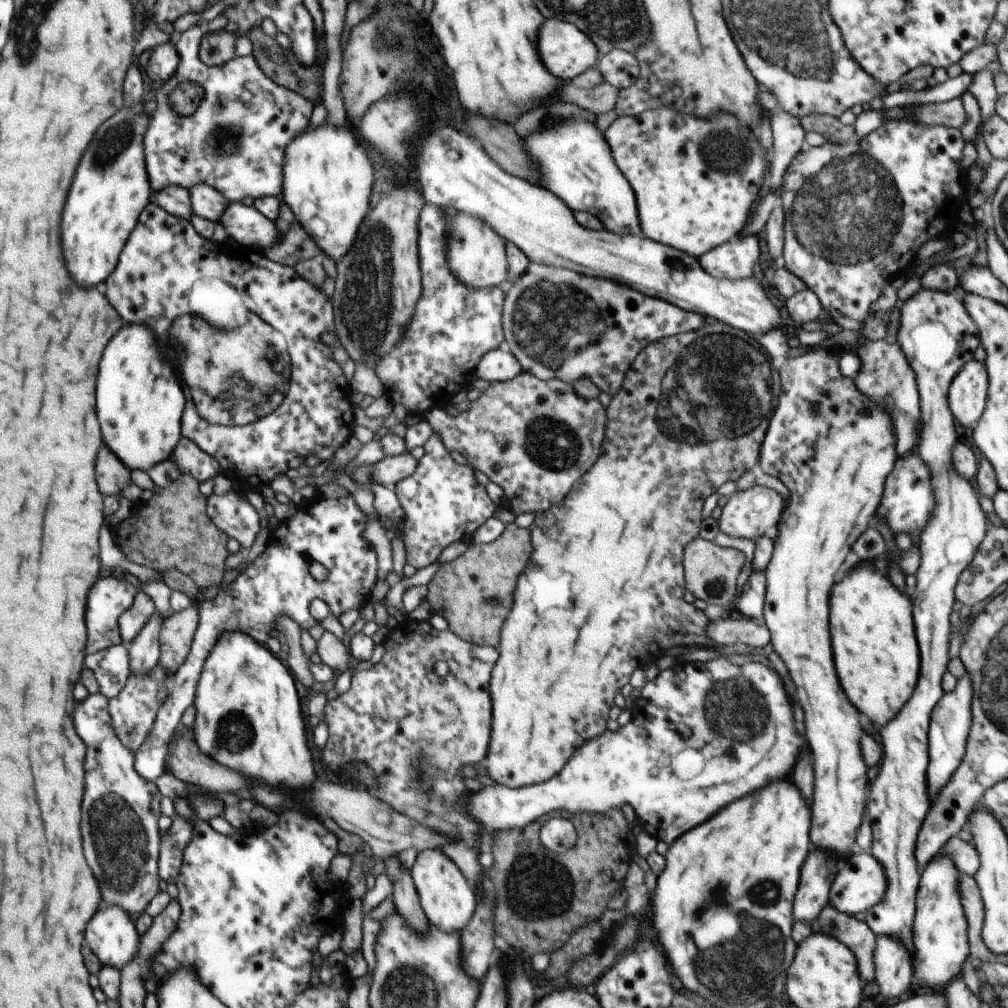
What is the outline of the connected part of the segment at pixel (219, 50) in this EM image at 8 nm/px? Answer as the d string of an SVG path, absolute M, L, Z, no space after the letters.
M222 29L208 32L200 45L200 57L207 65L222 66L236 58L234 44L238 35Z

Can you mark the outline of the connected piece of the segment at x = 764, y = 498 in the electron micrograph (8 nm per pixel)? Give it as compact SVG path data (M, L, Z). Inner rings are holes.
M755 484L748 490L736 491L729 496L728 502L722 507L722 514L717 520L719 530L728 534L728 536L734 536L734 538L755 540L769 534L776 528L781 520L785 505L785 501L778 492L762 485Z

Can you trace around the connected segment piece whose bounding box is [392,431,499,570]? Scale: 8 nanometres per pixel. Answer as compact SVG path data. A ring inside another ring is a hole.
M435 431L424 447L425 455L414 474L392 487L404 514L402 539L407 563L417 570L438 560L442 550L452 542L469 539L499 507L490 499L485 486L478 484L470 464L451 454Z

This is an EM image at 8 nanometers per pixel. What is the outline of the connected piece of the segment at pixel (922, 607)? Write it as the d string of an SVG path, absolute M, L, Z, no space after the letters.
M921 287L921 289L916 292L916 294L913 297L910 297L909 299L906 299L904 301L904 304L902 304L902 308L899 309L901 311L900 313L900 319L899 319L899 328L897 331L897 343L900 345L900 348L902 349L902 352L904 353L904 356L906 357L906 360L909 361L909 365L913 368L913 371L915 372L915 379L916 379L916 384L917 384L917 389L919 392L919 405L920 405L920 411L921 411L921 422L920 422L920 433L919 433L919 439L917 440L917 444L915 447L915 452L917 455L924 461L924 464L929 468L929 473L931 476L931 485L933 488L933 497L935 500L935 507L933 510L933 515L928 519L928 522L926 523L926 526L924 527L924 530L921 532L921 537L920 537L920 543L918 545L919 551L921 554L921 561L920 561L920 566L918 567L918 570L916 571L916 591L910 596L912 598L912 608L914 608L914 624L916 624L916 638L918 638L918 646L920 646L920 658L922 658L922 664L920 664L920 680L918 680L918 686L916 686L916 692L912 694L912 698L908 700L908 704L900 710L900 714L890 722L890 724L886 724L882 730L880 730L880 740L882 740L882 748L884 748L884 760L882 760L882 766L880 766L880 772L878 772L878 776L876 776L876 780L870 784L870 798L868 798L868 816L870 816L870 820L872 820L872 830L874 830L874 842L872 842L872 856L886 868L886 878L888 878L888 888L886 888L886 896L876 904L876 906L873 906L870 910L866 911L866 918L865 921L868 923L868 926L872 929L872 932L876 936L891 936L891 937L896 937L897 939L900 939L903 942L903 947L906 947L910 952L911 952L911 961L913 962L913 922L915 919L915 912L914 912L914 896L916 896L916 890L918 890L918 870L916 870L916 860L914 860L914 848L916 848L916 836L918 836L918 832L920 832L920 826L922 826L922 822L924 822L924 818L926 818L926 814L928 814L928 810L930 810L930 792L926 790L928 788L928 780L926 780L926 768L928 768L928 726L930 726L930 714L932 714L932 710L934 710L934 706L936 706L936 702L944 696L944 692L942 692L942 676L944 676L944 672L948 670L946 666L948 666L948 648L950 644L950 639L952 637L952 628L951 628L951 614L952 614L952 606L954 606L954 601L955 601L955 586L957 585L957 580L958 576L960 576L960 573L970 564L970 561L974 558L974 555L976 554L976 551L978 550L978 547L980 546L980 543L984 540L984 537L986 536L987 529L988 529L988 524L987 524L987 519L985 517L984 511L982 511L982 508L980 507L980 503L978 503L978 497L976 497L976 489L972 487L972 484L970 483L969 480L966 480L964 477L961 477L959 475L958 471L955 471L955 468L953 467L953 450L954 447L957 445L958 441L958 432L956 431L956 419L954 418L954 415L951 414L951 410L949 407L949 402L948 402L948 393L949 393L949 388L950 385L952 384L952 381L954 380L954 377L958 374L958 371L967 363L970 362L970 360L974 359L974 352L976 352L976 348L980 346L981 343L981 336L979 335L979 330L978 327L976 326L976 323L974 320L972 320L972 317L968 314L968 311L966 310L966 307L964 306L962 296L959 296L958 292L948 292L948 291L937 291L937 290L932 290L932 289L927 289L924 287Z

